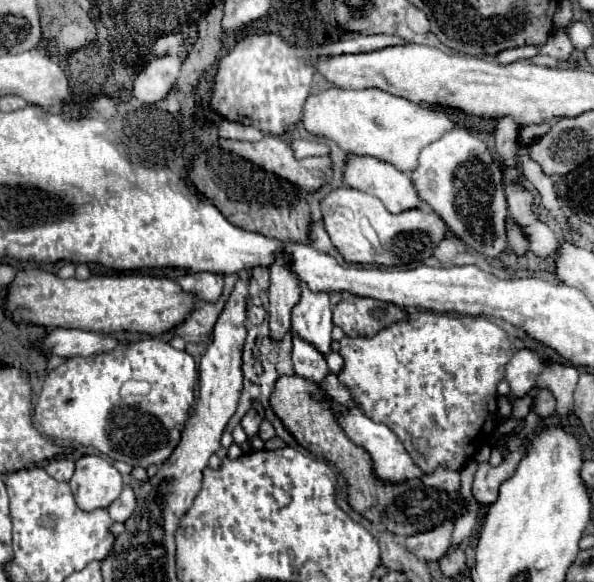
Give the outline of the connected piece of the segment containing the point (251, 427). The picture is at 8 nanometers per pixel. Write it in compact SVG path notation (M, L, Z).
M251 409L251 411L247 411L247 413L245 413L245 417L241 419L241 427L245 429L247 437L251 437L251 435L257 435L261 421L263 421L263 419L261 419L261 415L257 413L257 409Z

